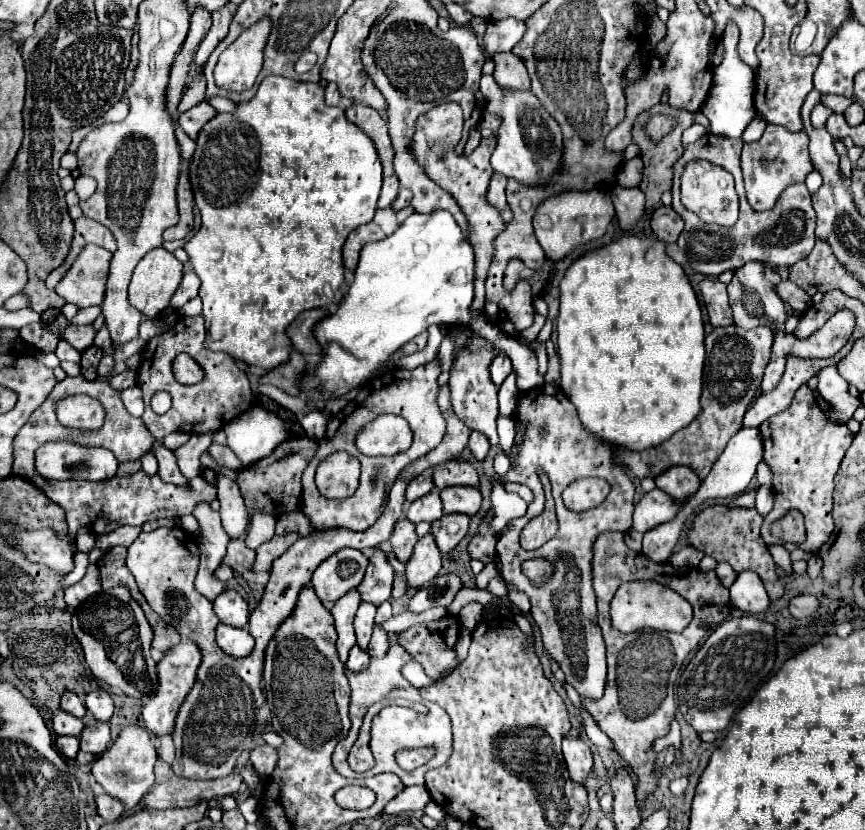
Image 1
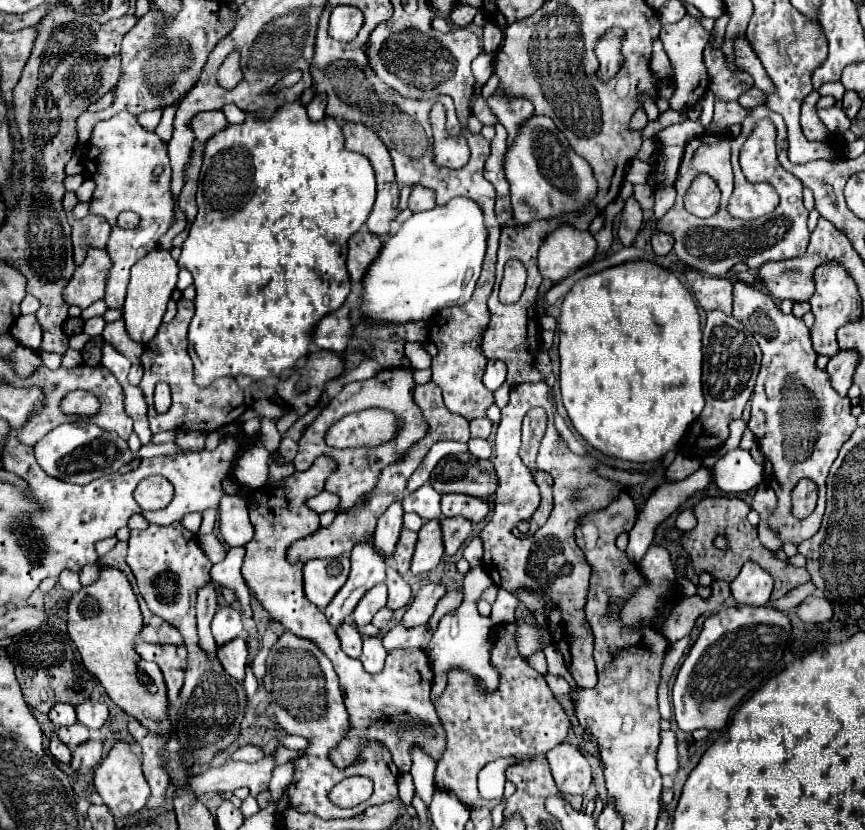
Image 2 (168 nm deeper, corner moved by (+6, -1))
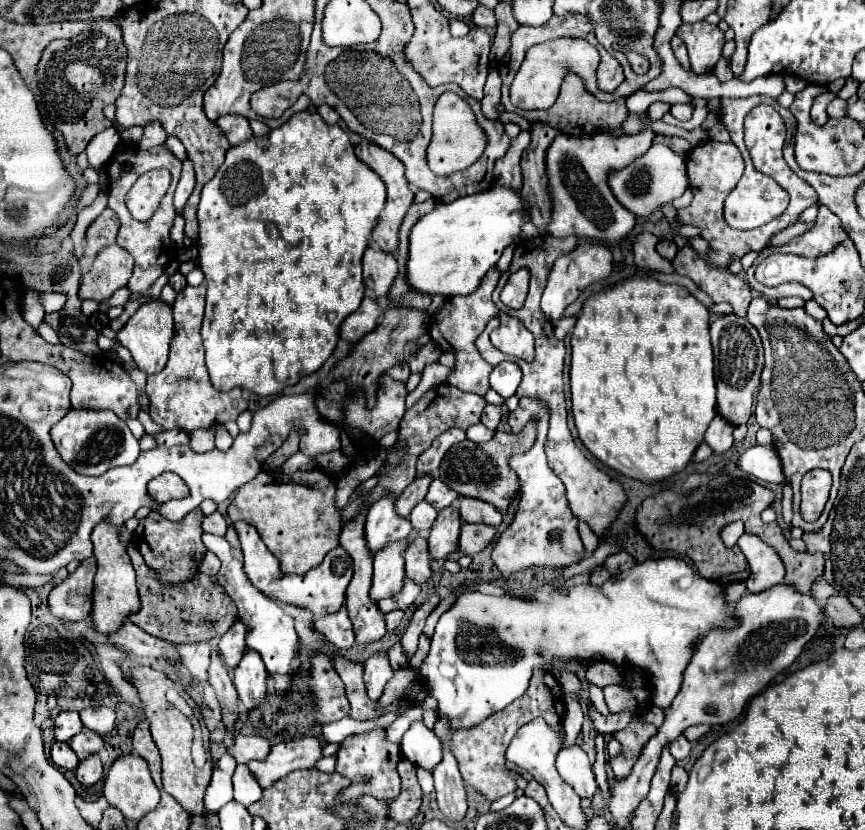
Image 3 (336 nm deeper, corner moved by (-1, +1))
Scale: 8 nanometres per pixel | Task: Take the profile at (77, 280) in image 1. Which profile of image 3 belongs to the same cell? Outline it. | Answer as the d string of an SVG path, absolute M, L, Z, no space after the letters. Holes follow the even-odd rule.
M118 245L106 247L102 253L98 253L92 269L82 277L80 297L94 299L98 303L110 299L114 291L128 283L132 269L134 259L128 255L126 249Z

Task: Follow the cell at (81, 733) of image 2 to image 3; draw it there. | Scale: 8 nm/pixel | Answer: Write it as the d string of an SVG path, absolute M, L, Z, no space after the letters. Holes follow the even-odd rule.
M82 729L76 737L70 739L70 747L76 751L80 759L86 759L86 755L98 753L104 747L104 739L90 729Z

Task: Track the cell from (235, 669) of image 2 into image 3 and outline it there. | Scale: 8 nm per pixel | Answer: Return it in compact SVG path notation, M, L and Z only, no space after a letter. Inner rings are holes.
M246 649L240 665L232 673L234 685L238 691L238 697L244 705L244 709L252 711L260 707L266 697L268 697L268 687L266 687L266 667L262 663L262 657L256 651Z

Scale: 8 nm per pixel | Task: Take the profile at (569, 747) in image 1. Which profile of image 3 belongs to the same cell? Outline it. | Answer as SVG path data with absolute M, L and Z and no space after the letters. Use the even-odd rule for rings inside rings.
M578 745L564 747L564 749L558 753L556 769L558 769L560 777L562 777L568 785L572 785L572 789L574 789L582 799L590 799L590 797L594 797L594 793L598 791L592 765L590 765L590 761L588 761L588 755L582 751L582 747L578 747Z

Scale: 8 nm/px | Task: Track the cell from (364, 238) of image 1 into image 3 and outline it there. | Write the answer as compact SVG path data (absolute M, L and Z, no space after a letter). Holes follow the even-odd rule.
M368 247L368 251L364 253L364 259L362 259L362 265L364 265L366 287L372 289L376 293L376 297L386 297L398 275L396 259L390 253Z

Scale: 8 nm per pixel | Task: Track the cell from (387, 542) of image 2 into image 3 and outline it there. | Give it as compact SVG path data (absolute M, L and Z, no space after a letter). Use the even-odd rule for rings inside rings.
M418 475L418 477L402 491L402 495L398 497L398 503L396 503L396 511L398 511L402 517L408 517L410 511L412 511L412 507L426 497L426 491L428 491L432 479L434 479L434 475Z

